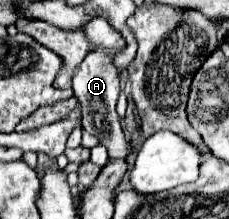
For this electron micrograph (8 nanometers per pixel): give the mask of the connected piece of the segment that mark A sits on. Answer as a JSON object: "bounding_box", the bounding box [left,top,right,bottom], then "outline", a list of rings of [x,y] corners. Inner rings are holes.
{"bounding_box":[72,18,132,160],"outline":[[[102,18],[90,20],[90,24],[86,24],[86,28],[84,28],[84,34],[92,40],[96,50],[84,58],[82,66],[78,68],[78,72],[74,74],[74,80],[72,80],[74,94],[82,104],[82,116],[84,116],[82,128],[98,138],[98,142],[108,150],[110,160],[118,160],[118,158],[126,160],[132,154],[132,144],[126,140],[122,124],[120,124],[120,116],[116,114],[120,80],[118,80],[118,72],[112,62],[114,54],[120,48],[124,48],[124,38],[108,24],[108,20],[102,20]]]}

